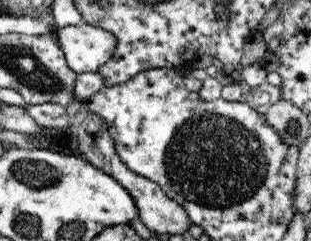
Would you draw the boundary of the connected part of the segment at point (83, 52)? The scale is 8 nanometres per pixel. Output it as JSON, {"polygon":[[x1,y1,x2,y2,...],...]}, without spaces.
{"polygon":[[82,23,54,28,68,66,77,74,98,72,117,51,119,39,107,29]]}

